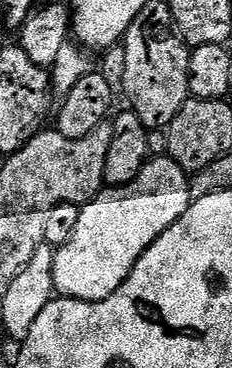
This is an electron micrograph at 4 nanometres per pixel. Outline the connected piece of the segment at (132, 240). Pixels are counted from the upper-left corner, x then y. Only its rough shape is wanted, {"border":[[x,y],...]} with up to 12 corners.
{"border":[[174,158],[82,204],[55,253],[60,296],[117,293],[191,206]]}

